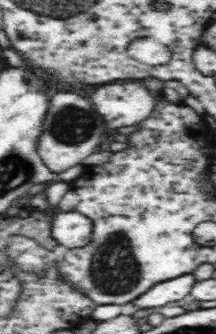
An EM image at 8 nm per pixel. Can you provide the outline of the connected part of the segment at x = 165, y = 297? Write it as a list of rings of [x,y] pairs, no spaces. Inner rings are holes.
[[[190,272],[153,287],[143,297],[133,302],[141,308],[152,309],[163,307],[166,304],[180,304],[189,299],[191,289],[197,281],[195,273]]]

